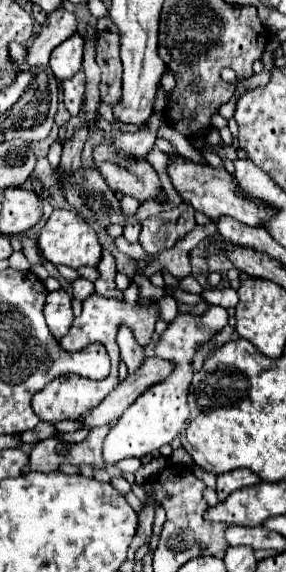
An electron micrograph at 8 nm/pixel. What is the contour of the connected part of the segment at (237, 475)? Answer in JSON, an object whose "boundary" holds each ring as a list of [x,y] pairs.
{"boundary":[[[236,469],[236,471],[230,471],[230,473],[218,475],[216,493],[218,493],[220,501],[224,501],[232,491],[242,489],[242,487],[250,487],[250,485],[256,485],[256,483],[260,483],[258,475],[254,475],[252,471],[246,471],[246,469]]]}

